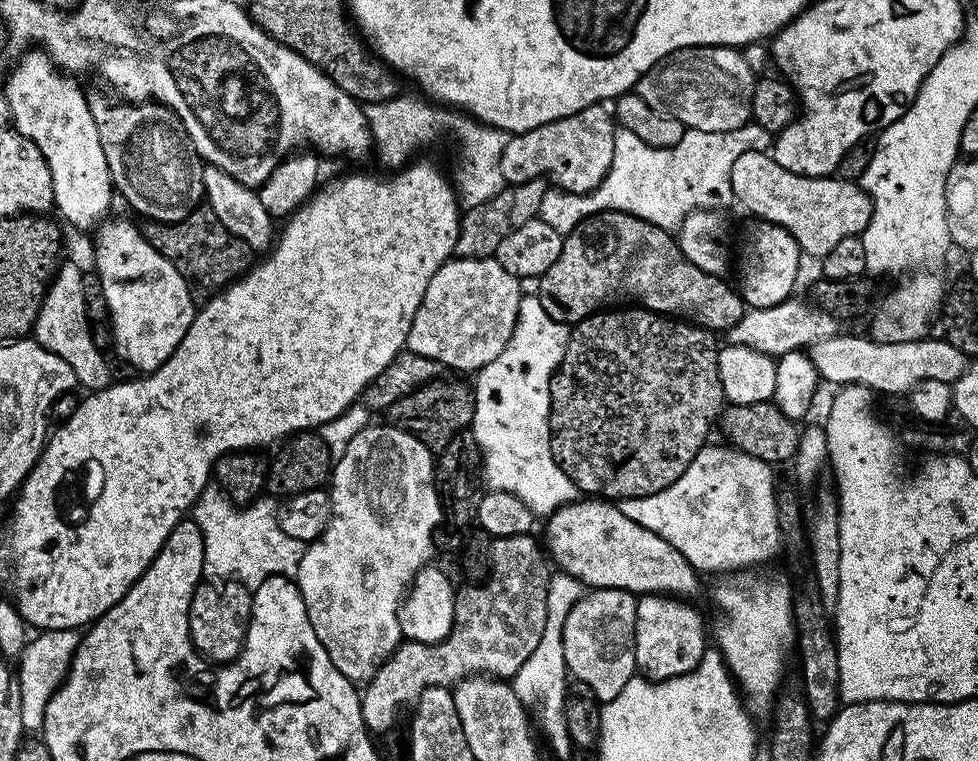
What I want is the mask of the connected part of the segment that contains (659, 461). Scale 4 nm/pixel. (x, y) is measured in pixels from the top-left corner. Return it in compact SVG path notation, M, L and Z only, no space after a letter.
M631 306L632 308L616 308L601 310L585 320L579 320L569 331L568 344L564 347L562 362L552 374L550 382L550 414L548 425L552 435L552 457L560 463L563 472L572 479L581 493L592 498L603 498L609 502L623 502L630 498L642 498L650 494L658 494L666 490L694 462L694 458L709 443L708 431L721 419L721 412L726 407L722 378L718 374L717 337L706 328L697 328L687 320L662 316L649 308Z

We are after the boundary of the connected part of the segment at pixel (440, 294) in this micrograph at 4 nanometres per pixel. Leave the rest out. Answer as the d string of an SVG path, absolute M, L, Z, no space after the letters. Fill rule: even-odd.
M449 258L430 278L426 286L426 294L422 294L422 306L418 306L418 314L414 314L414 322L410 322L407 351L422 354L422 358L434 358L445 369L457 368L460 372L475 374L484 368L510 342L514 334L514 326L520 309L522 289L521 281L510 270L502 270L495 258Z

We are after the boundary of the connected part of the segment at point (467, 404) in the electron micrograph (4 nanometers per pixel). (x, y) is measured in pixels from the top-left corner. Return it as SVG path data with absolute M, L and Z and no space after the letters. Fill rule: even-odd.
M438 379L433 380L431 384L425 384L423 388L406 394L404 400L399 400L390 409L390 415L393 416L391 419L396 427L414 433L433 454L440 453L451 436L465 431L471 425L476 409L474 392L469 385L467 388L456 380L446 380Z

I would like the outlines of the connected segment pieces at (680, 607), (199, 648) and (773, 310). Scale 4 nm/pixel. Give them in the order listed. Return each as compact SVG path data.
M644 594L637 599L634 658L641 677L653 682L678 678L702 662L704 651L704 620L692 602L655 594Z
M218 578L197 584L188 611L188 629L196 651L214 664L236 660L244 647L253 603L254 596L251 589L245 587L239 580Z
M789 298L778 306L769 308L748 308L733 328L726 333L727 343L746 346L750 350L758 350L762 354L779 358L787 352L798 352L811 349L812 345L837 335L838 321L822 309L811 303Z

